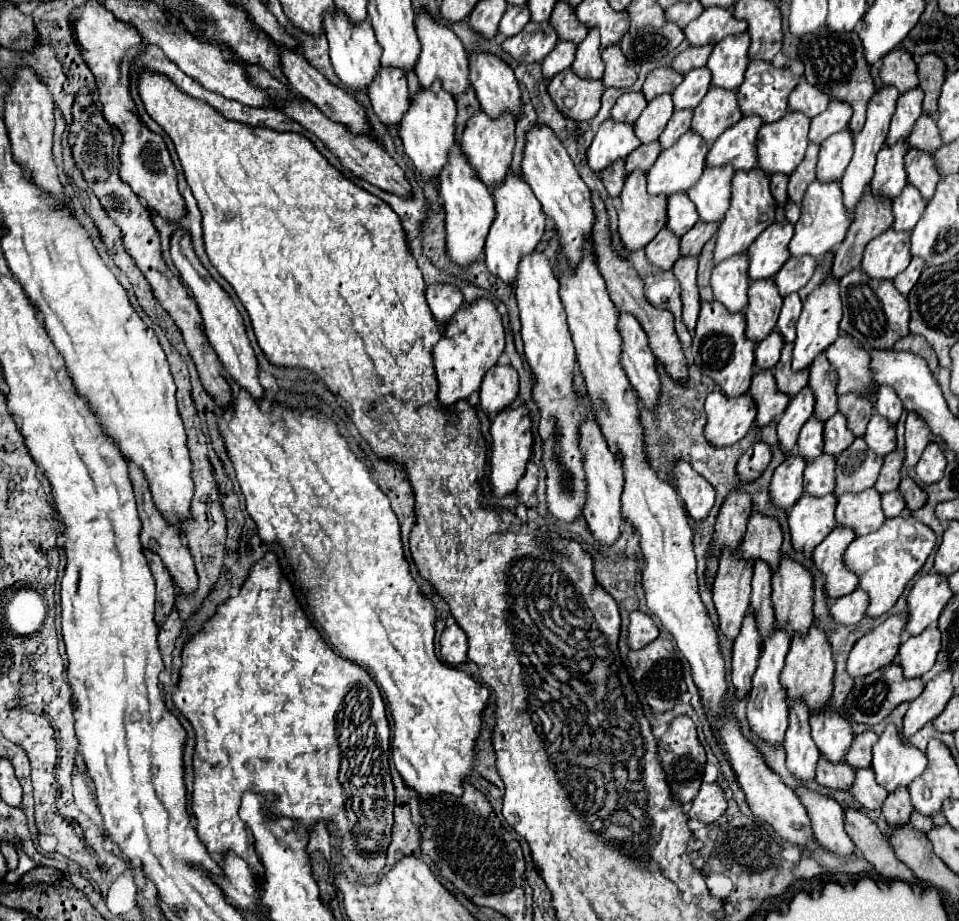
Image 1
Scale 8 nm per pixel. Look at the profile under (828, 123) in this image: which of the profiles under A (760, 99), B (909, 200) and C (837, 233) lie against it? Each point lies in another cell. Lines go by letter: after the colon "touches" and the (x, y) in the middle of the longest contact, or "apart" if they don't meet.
A: apart
B: apart
C: apart

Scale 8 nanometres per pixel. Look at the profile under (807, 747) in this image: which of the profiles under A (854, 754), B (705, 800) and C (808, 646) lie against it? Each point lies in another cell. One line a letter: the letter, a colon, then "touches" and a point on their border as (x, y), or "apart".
A: apart
B: apart
C: touches (805, 703)

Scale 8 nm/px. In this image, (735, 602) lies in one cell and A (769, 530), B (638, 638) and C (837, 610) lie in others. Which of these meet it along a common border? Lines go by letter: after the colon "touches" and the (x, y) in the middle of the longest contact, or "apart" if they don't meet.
A: touches (742, 557)
B: apart
C: apart

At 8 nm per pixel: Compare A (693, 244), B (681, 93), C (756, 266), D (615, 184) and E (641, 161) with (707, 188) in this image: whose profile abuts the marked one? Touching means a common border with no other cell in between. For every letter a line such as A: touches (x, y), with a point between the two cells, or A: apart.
A: touches (709, 222)
B: apart
C: apart
D: apart
E: apart

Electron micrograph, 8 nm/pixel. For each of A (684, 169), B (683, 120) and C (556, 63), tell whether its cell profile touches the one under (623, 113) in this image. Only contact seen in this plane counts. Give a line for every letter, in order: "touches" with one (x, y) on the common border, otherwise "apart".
A: apart
B: apart
C: apart

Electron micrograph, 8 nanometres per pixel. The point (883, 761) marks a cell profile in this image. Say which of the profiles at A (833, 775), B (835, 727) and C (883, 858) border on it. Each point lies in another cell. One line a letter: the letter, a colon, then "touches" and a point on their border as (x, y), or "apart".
A: apart
B: apart
C: apart

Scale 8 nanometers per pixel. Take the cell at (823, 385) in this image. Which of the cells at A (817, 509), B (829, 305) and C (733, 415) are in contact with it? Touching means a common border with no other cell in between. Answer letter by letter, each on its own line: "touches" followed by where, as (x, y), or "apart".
A: apart
B: touches (815, 357)
C: apart

